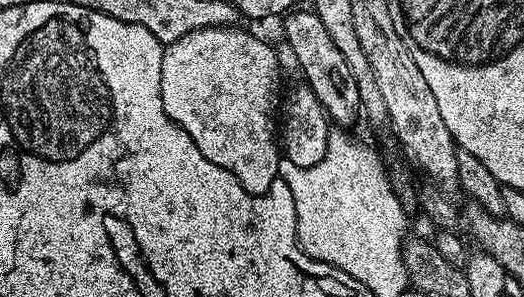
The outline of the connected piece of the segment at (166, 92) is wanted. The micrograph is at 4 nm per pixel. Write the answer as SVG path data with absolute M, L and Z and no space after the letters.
M227 25L196 29L184 37L180 37L180 41L165 44L160 65L160 97L164 105L164 113L168 113L168 117L177 127L185 129L188 137L192 137L196 149L200 149L200 153L204 153L204 157L208 157L208 161L212 161L212 165L220 165L220 169L228 169L228 173L232 173L232 177L236 177L236 181L240 181L240 185L244 185L244 189L250 195L263 195L273 185L274 180L279 178L280 143L276 138L275 120L273 123L269 115L269 111L273 107L275 110L276 107L274 94L278 91L278 55L264 40L257 39L252 32L241 31L240 28L241 26L238 25Z

